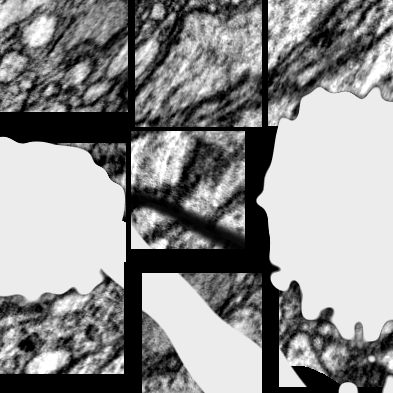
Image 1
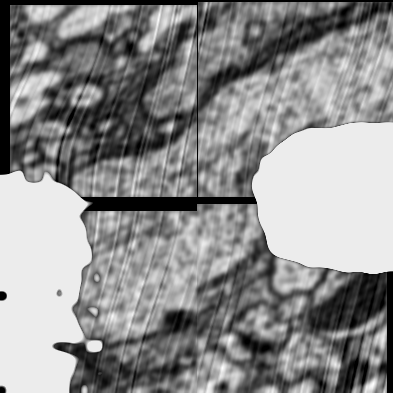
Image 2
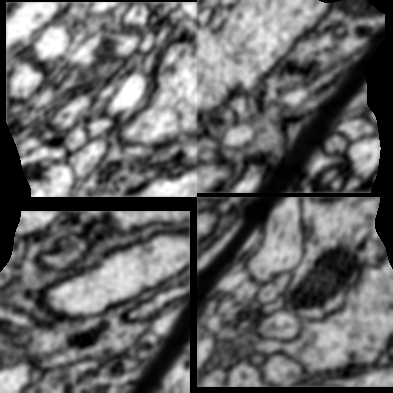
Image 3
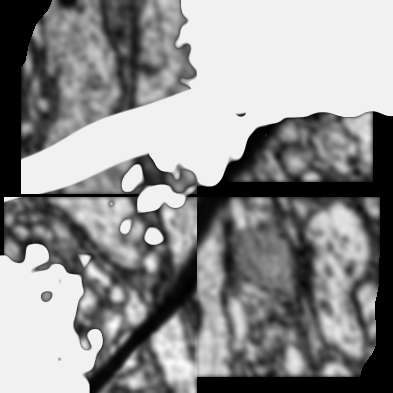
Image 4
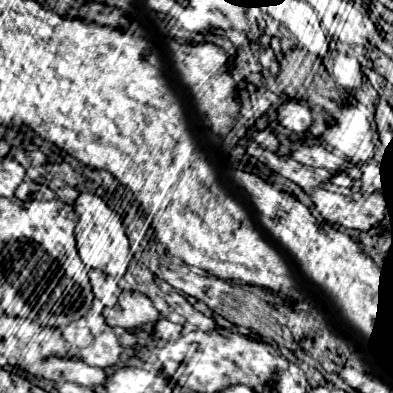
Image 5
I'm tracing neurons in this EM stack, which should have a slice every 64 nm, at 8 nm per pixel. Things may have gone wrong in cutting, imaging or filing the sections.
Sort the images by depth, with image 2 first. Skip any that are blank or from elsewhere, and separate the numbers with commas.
2, 5, 4, 1, 3

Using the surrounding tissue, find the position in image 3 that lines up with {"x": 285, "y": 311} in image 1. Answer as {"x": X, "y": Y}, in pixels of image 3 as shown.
{"x": 221, "y": 340}

